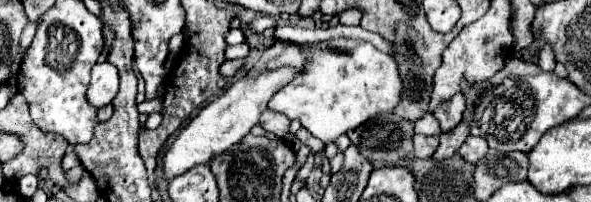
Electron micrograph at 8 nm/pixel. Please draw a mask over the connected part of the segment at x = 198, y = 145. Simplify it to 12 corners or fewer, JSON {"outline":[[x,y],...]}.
{"outline":[[274,42],[248,76],[212,100],[164,156],[174,178],[240,142],[294,66],[266,68]]}

